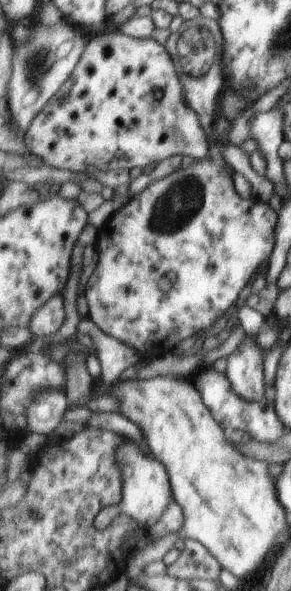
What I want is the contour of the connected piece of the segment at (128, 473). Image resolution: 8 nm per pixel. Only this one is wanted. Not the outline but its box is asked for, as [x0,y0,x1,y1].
[93,437,175,530]

